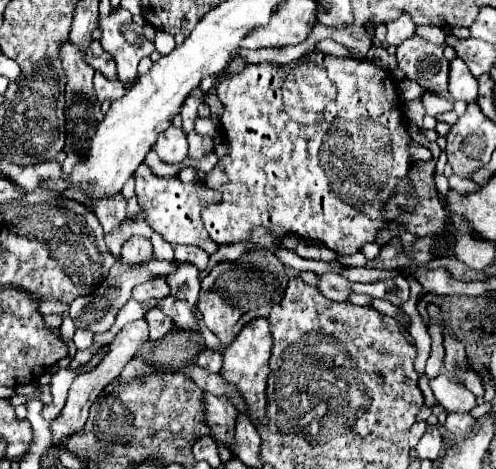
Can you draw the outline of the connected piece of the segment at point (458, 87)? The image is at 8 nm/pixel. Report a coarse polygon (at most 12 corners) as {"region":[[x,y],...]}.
{"region":[[460,57],[450,69],[448,91],[466,103],[478,101],[476,77]]}

